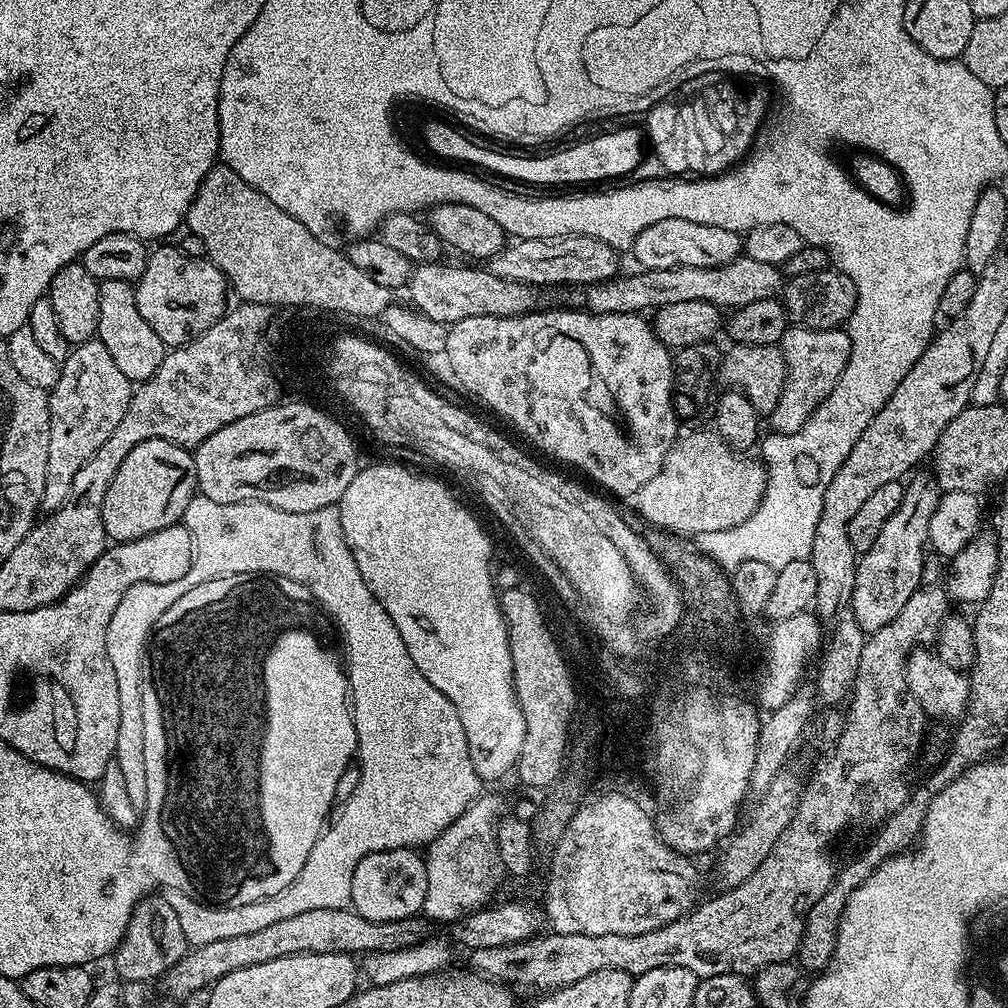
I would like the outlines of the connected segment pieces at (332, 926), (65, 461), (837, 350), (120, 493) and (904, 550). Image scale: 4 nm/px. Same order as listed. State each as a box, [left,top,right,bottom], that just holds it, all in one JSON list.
[[162,907,429,1000],[40,338,134,513],[770,326,850,436],[102,440,197,542],[850,475,942,634]]

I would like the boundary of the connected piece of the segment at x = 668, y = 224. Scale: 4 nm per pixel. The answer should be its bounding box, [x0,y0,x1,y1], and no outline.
[630,218,742,270]

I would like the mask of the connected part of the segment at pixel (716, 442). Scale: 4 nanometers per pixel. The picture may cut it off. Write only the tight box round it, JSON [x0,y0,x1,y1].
[634,431,768,538]

